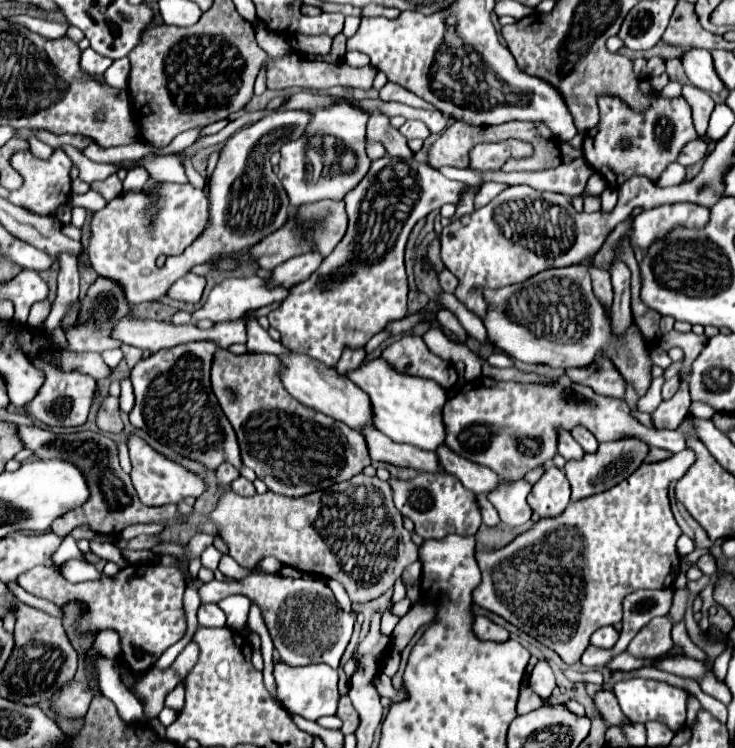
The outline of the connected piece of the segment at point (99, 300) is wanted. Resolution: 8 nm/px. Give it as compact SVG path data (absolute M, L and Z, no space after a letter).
M98 276L96 282L88 288L86 296L78 302L78 320L74 326L66 328L64 336L68 346L64 350L68 352L104 352L112 348L120 348L122 342L112 338L114 328L118 326L118 320L124 316L130 316L132 308L122 292L122 286L116 284L112 278L106 280L106 276Z

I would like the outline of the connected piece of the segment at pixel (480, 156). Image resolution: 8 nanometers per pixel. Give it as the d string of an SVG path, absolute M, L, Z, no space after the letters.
M508 138L492 144L478 144L470 150L470 168L480 172L500 172L510 158L528 158L534 154L532 144L516 138Z

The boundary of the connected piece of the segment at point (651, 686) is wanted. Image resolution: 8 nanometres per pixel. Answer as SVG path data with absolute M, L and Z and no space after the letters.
M634 678L634 680L628 680L628 682L618 682L614 686L614 694L618 698L618 704L620 704L622 712L632 722L646 724L648 720L656 720L656 722L666 724L672 732L678 732L678 730L684 728L688 698L694 696L686 688L678 688L678 686L672 686L672 684L662 682L662 680L644 680L644 678Z

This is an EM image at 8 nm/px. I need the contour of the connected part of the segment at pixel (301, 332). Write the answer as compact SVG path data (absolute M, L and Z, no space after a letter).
M384 156L384 158L380 158L380 160L374 160L374 164L372 164L368 176L354 188L354 192L346 194L346 198L344 198L344 202L346 202L346 212L348 212L348 230L346 230L346 236L340 240L340 244L334 248L334 252L328 254L328 256L322 260L322 264L318 266L318 270L312 272L312 276L310 276L308 280L294 284L294 286L290 288L288 296L286 296L286 298L282 300L282 304L278 306L278 310L272 310L272 312L268 314L270 326L276 328L276 330L280 330L280 334L282 334L282 344L286 344L294 354L306 354L306 356L310 356L310 358L322 362L324 366L334 368L346 348L362 348L374 334L378 334L380 330L384 330L384 326L386 326L390 320L404 318L406 312L408 312L408 310L406 310L408 282L406 282L406 270L404 270L404 248L406 248L408 234L410 234L410 230L414 228L414 224L416 224L420 218L426 218L432 210L440 210L440 208L442 208L444 204L448 204L448 202L456 204L456 202L460 200L462 188L464 188L462 182L452 182L452 180L444 178L438 170L434 170L434 168L430 168L430 166L426 166L426 164L416 162L414 158L410 158L410 160L398 160L398 158L392 158L392 156Z

